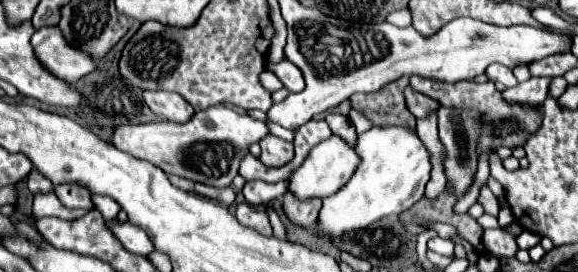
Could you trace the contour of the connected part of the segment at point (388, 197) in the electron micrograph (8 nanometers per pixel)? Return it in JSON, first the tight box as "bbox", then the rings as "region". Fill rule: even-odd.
{"bbox":[317,127,429,239],"region":[[[371,127],[367,133],[359,135],[357,147],[359,165],[347,185],[339,189],[335,195],[323,199],[323,207],[317,217],[317,231],[319,237],[337,239],[357,229],[369,227],[373,221],[381,217],[399,215],[411,209],[425,191],[425,183],[429,181],[429,153],[419,141],[417,133],[405,127]]]}

